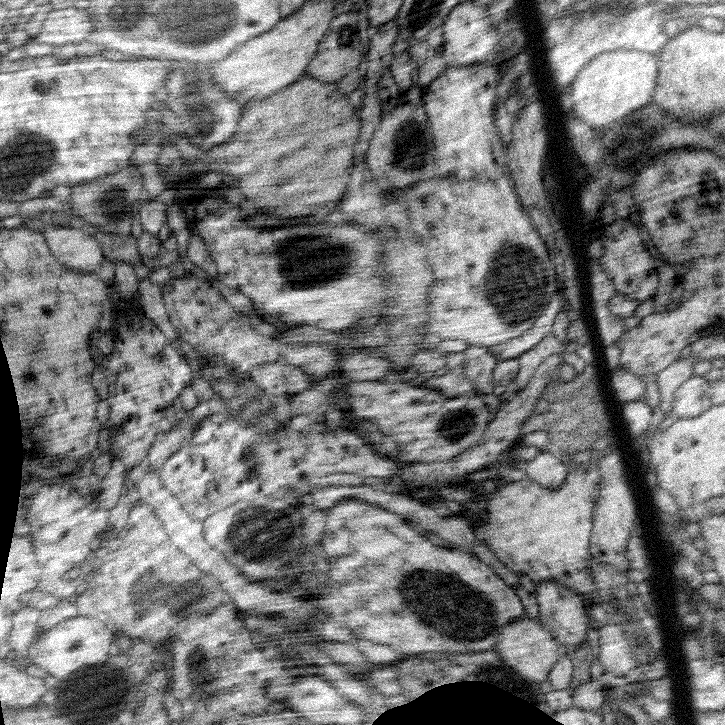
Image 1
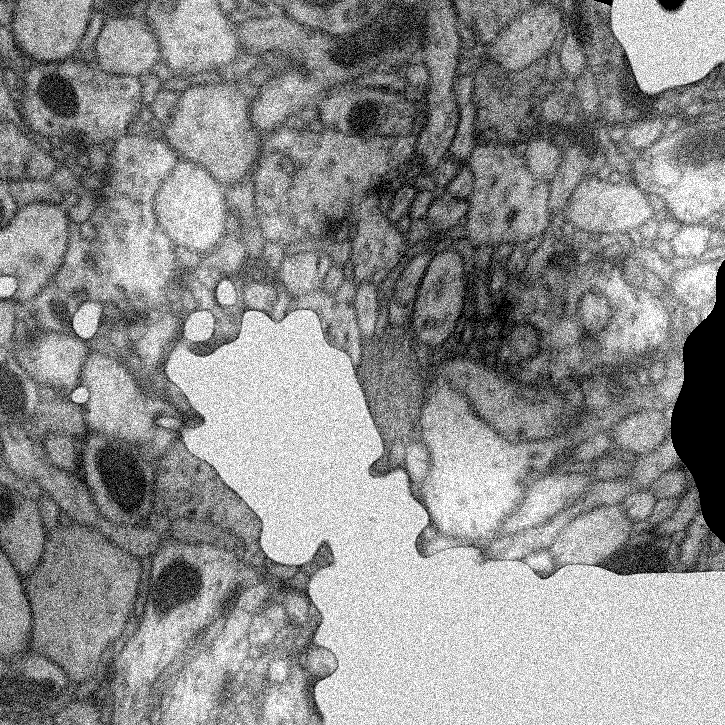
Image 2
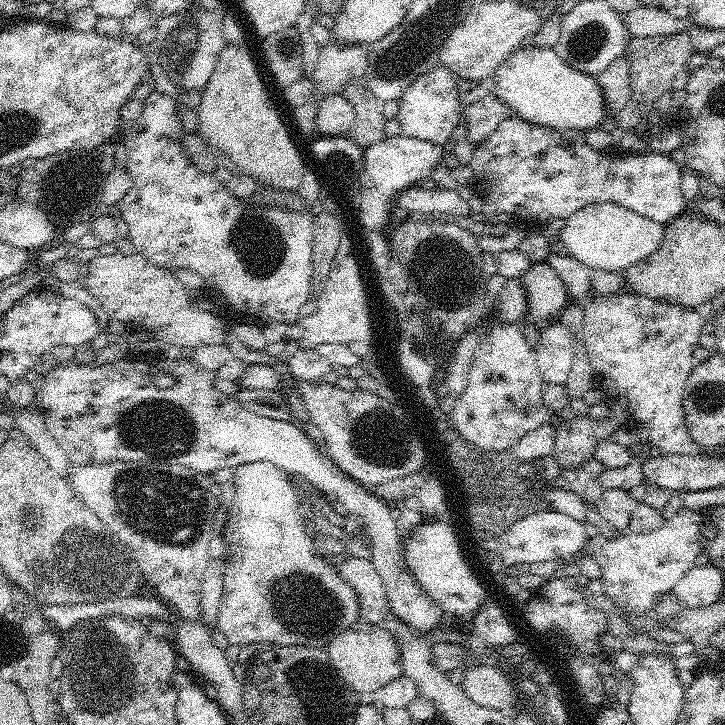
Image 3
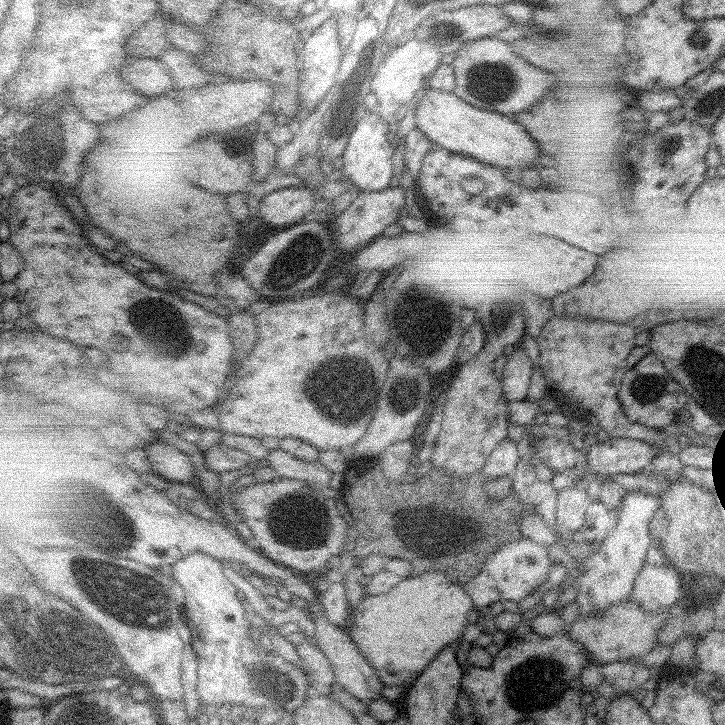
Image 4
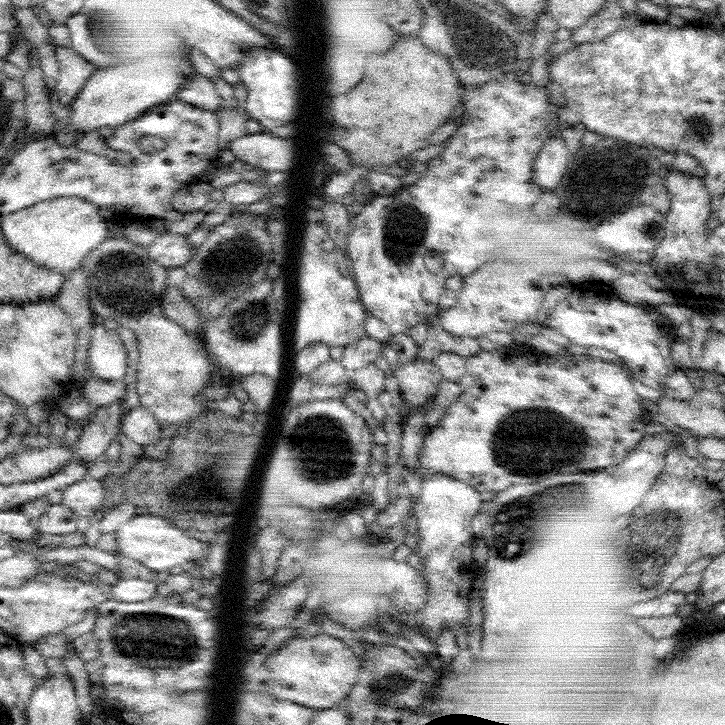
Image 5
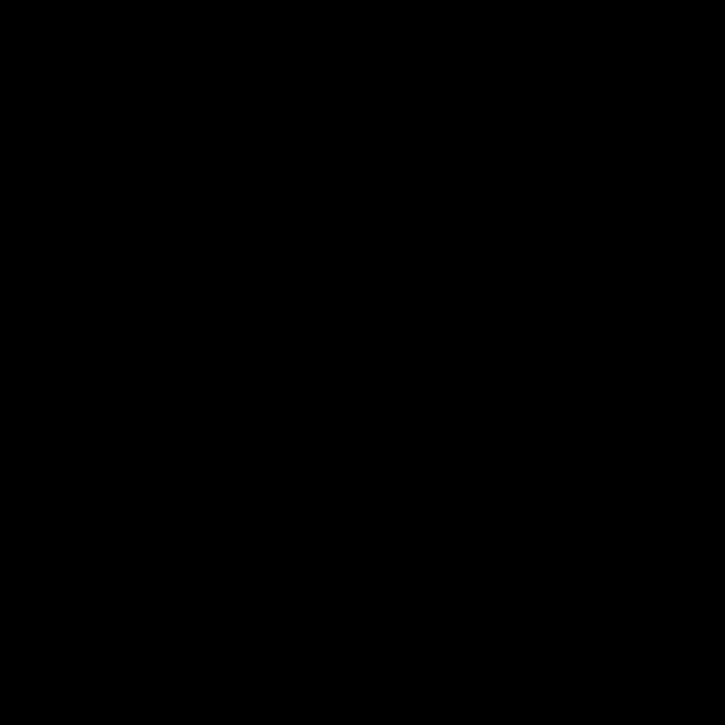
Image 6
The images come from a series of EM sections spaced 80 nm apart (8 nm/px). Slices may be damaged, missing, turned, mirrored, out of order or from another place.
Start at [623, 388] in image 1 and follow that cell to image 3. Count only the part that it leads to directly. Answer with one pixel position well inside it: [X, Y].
[564, 501]

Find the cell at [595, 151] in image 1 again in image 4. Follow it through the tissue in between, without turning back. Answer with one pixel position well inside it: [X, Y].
[537, 312]

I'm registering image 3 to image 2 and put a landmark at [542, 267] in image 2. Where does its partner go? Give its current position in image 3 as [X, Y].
[580, 626]

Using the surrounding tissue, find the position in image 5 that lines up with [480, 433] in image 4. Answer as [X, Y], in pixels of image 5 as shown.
[166, 394]

